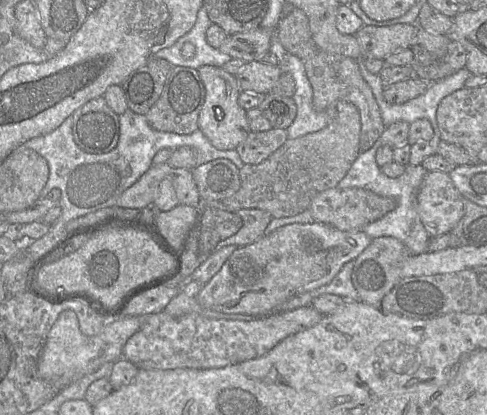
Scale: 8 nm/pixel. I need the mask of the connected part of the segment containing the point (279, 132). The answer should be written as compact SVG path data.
M271 128L268 131L251 131L236 151L244 164L259 164L288 140L286 129Z

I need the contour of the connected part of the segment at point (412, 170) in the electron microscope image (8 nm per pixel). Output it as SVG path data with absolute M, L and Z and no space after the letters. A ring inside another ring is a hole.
M380 137L369 150L361 152L346 175L339 181L337 187L368 189L380 196L390 197L396 200L397 206L395 209L385 214L382 218L369 223L363 230L372 239L381 236L392 236L403 242L409 236L417 240L419 254L425 253L427 252L428 242L431 237L418 215L416 195L428 171L422 164L408 164L402 175L395 178L388 177L382 172L376 161L376 152L381 146L382 141Z

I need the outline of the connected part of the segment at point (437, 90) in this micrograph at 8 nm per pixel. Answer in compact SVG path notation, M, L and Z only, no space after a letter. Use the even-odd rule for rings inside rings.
M365 58L359 60L359 68L379 105L385 128L398 121L411 124L418 119L427 119L431 123L434 135L437 138L440 138L436 118L439 103L449 94L465 87L465 82L471 76L471 72L464 67L442 80L429 83L427 90L422 95L403 104L390 104L383 96L384 87L380 76L372 74L366 69Z

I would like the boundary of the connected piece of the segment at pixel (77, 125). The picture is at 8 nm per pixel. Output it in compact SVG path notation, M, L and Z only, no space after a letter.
M104 96L76 109L72 118L74 141L84 152L107 153L117 146L119 115L108 106Z

